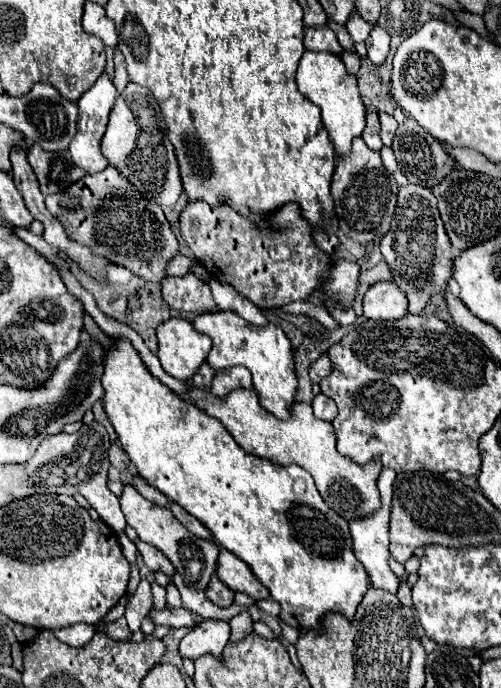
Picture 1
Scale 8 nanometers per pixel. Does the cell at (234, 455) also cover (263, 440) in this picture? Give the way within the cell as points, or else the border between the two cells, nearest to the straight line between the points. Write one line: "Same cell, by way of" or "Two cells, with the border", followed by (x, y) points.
Two cells, with the border (218, 420), (248, 454), (258, 456), (261, 459), (264, 458), (264, 460), (269, 460), (272, 464), (277, 464), (278, 466), (295, 464)

